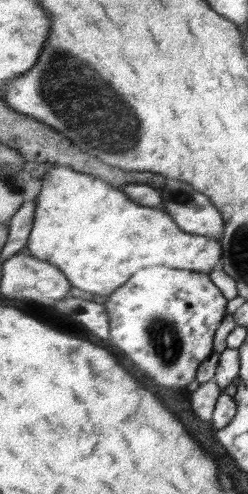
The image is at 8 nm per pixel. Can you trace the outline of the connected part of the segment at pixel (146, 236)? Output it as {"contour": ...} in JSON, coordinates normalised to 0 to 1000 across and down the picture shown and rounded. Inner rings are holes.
{"contour":[[[218,338],[177,354],[169,383],[145,395],[145,427],[109,500],[121,520],[242,543],[298,581],[431,599],[573,540],[677,538],[839,553],[895,520],[891,490],[871,482],[750,472],[661,425],[621,417],[573,419],[452,372],[379,354],[315,350],[282,338]]]}

